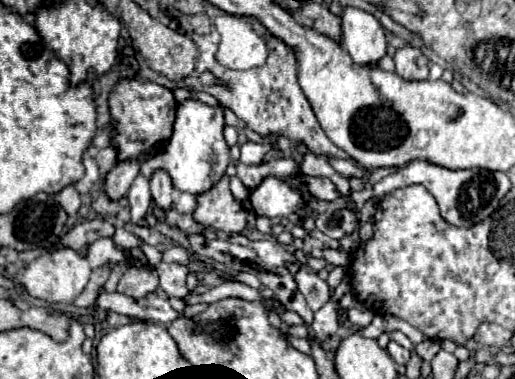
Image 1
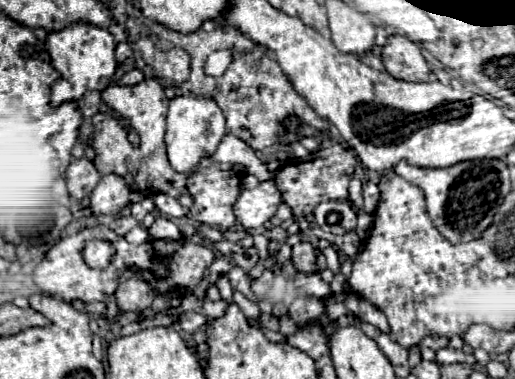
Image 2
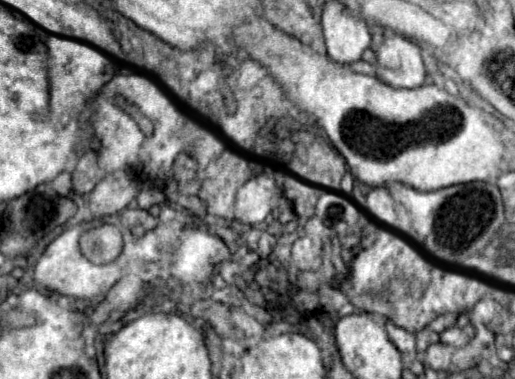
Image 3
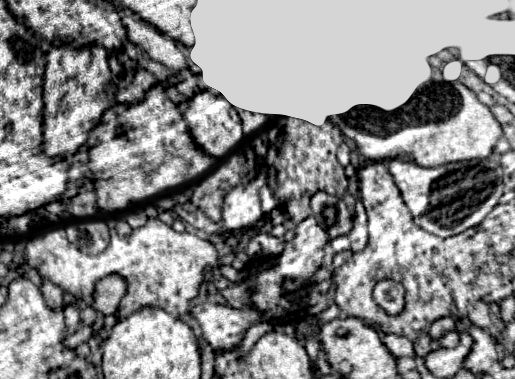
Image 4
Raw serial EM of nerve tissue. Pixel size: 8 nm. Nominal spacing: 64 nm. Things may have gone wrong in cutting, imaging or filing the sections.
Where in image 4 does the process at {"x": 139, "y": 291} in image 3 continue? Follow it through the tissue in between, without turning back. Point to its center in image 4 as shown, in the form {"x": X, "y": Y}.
{"x": 110, "y": 292}

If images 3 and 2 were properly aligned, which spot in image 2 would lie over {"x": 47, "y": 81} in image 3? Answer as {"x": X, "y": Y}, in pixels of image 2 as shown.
{"x": 45, "y": 87}

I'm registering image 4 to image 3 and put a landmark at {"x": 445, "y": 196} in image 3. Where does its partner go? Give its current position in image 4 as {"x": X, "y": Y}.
{"x": 446, "y": 171}

